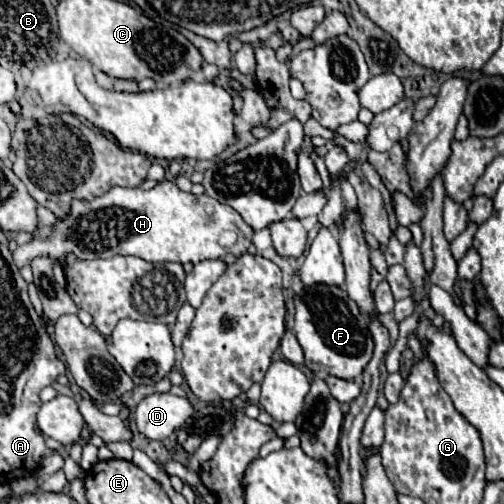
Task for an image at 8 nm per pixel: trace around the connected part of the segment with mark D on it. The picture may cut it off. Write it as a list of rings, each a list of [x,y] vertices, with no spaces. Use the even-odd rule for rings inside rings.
[[[155,393],[147,395],[133,411],[135,425],[139,433],[149,439],[163,441],[179,429],[185,419],[189,419],[193,407],[187,399],[175,397],[171,393]]]

